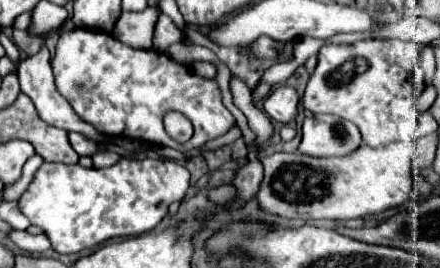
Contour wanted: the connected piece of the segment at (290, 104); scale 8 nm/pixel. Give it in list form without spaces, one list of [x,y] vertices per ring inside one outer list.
[[[278,87],[264,101],[264,111],[280,123],[290,123],[298,115],[298,93],[292,87]]]

